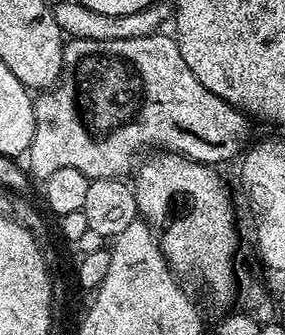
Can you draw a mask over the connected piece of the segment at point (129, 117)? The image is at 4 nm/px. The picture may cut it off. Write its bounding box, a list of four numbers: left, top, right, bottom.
[27,31,251,179]

